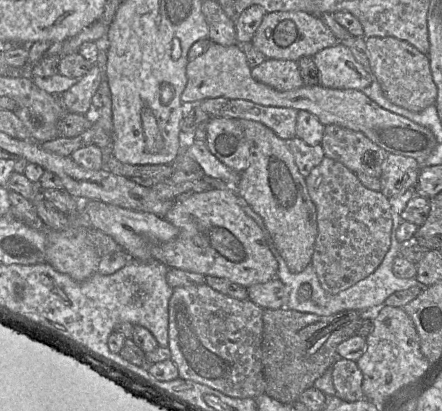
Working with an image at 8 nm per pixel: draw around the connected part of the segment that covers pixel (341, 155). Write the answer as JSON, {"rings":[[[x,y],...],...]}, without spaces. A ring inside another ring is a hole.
{"rings":[[[326,125],[321,146],[325,156],[334,159],[354,173],[380,178],[388,153],[363,133],[338,125]]]}

